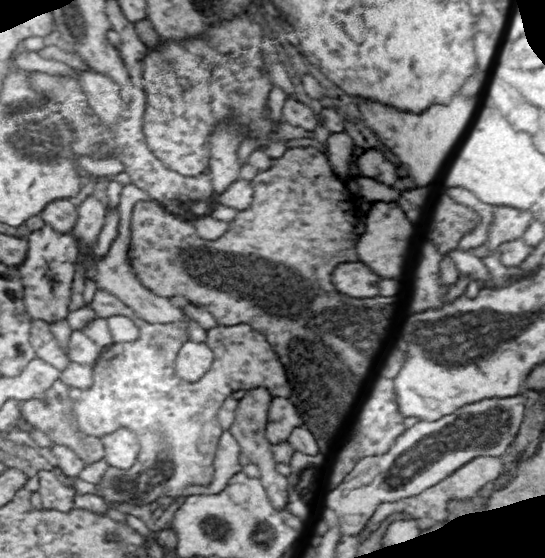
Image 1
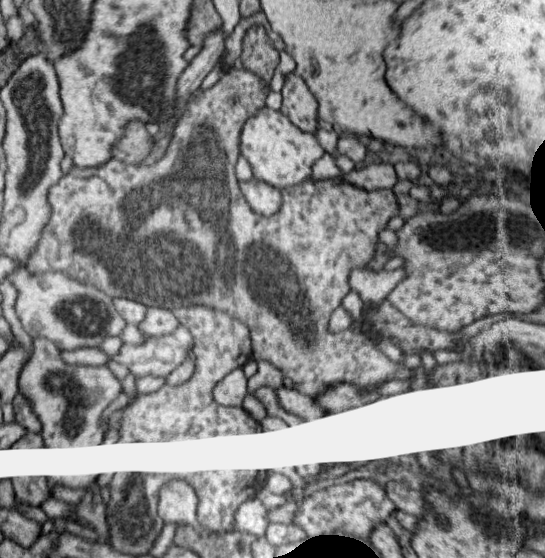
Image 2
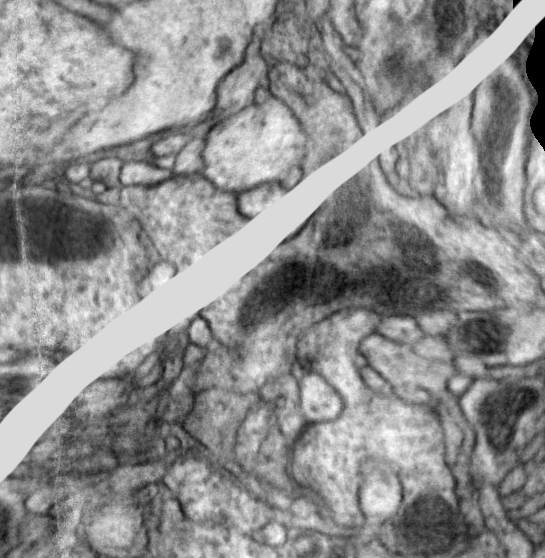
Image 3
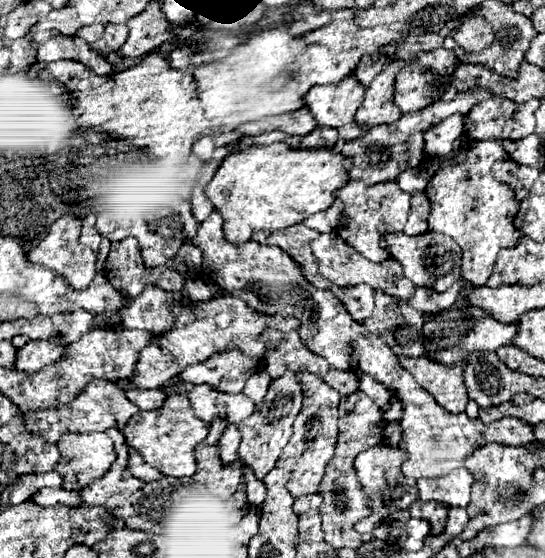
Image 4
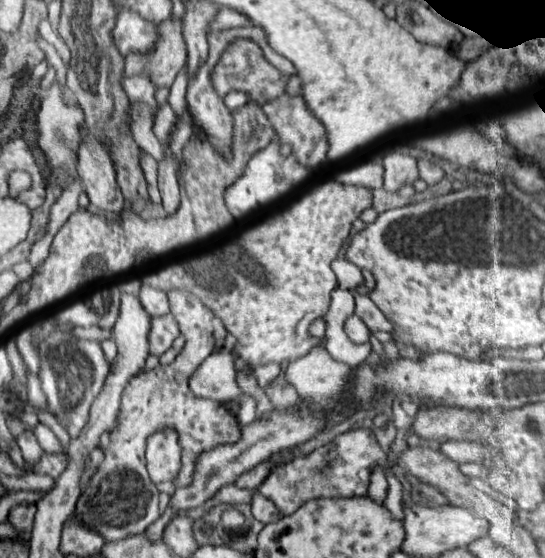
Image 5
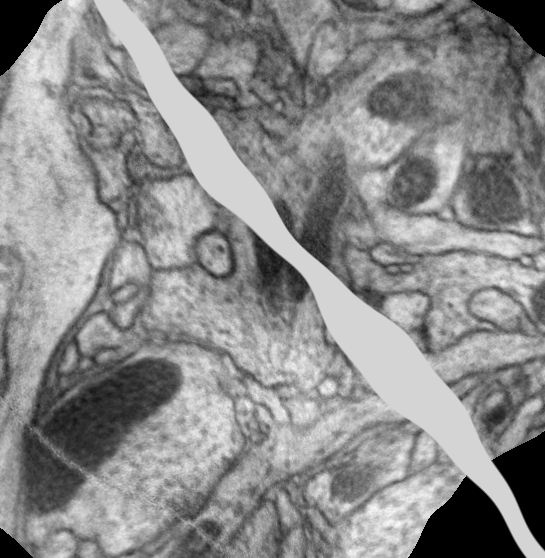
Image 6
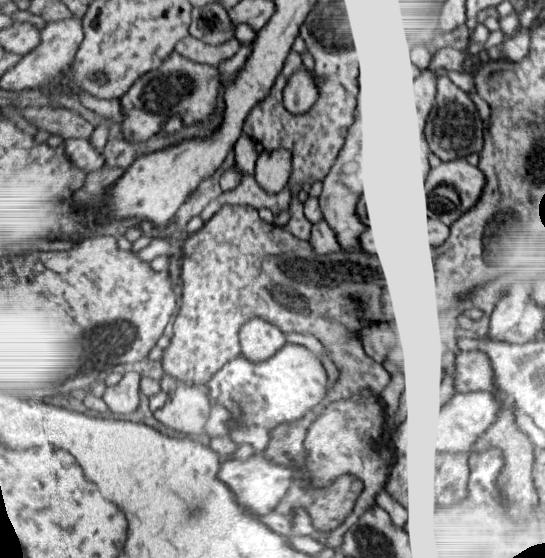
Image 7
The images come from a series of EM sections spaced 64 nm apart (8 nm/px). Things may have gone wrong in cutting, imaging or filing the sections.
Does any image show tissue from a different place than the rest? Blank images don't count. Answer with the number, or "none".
4

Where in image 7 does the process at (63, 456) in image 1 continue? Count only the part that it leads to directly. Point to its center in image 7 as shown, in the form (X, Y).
(254, 12)

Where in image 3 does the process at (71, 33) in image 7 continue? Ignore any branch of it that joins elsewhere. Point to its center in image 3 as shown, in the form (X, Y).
(113, 527)

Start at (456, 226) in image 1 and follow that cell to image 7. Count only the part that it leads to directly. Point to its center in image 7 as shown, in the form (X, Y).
(330, 503)

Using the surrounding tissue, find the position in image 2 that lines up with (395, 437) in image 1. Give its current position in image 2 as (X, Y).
(61, 176)

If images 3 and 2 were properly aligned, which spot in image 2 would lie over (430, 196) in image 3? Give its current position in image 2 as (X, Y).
(112, 161)

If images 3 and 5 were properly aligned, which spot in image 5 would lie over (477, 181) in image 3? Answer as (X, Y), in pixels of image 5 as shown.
(84, 175)

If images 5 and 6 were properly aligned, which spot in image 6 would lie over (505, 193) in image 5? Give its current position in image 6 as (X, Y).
(28, 442)

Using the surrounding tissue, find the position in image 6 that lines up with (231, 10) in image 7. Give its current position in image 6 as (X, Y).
(517, 402)

